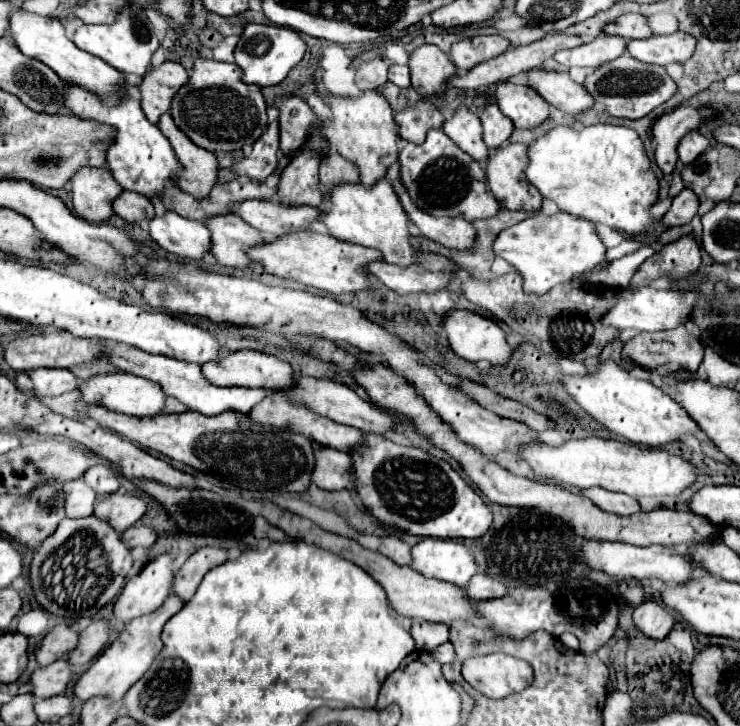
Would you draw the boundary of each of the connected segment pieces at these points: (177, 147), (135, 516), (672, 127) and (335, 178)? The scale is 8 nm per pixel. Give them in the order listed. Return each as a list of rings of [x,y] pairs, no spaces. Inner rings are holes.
[[[170,114],[160,116],[158,128],[170,138],[170,144],[182,166],[180,174],[174,180],[176,186],[182,192],[192,194],[194,198],[208,196],[212,186],[216,184],[216,172],[218,172],[216,156],[212,152],[196,146],[192,140],[188,140],[186,134],[176,128]]]
[[[128,492],[102,494],[94,506],[94,516],[100,520],[108,520],[112,528],[122,532],[124,528],[136,524],[146,514],[146,502]]]
[[[678,106],[676,110],[660,116],[652,128],[652,136],[656,140],[656,164],[662,172],[672,174],[678,162],[676,146],[690,130],[696,130],[702,120],[712,118],[712,108],[692,108],[692,106]]]
[[[332,152],[320,162],[320,180],[324,186],[332,186],[332,182],[356,182],[358,166],[342,158],[338,152]]]

